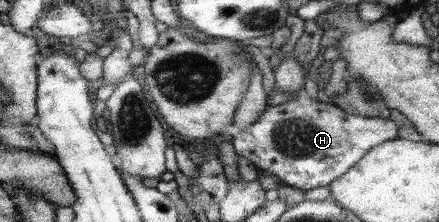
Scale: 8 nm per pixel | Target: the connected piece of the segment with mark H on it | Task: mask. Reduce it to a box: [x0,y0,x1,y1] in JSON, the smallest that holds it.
[232,92,398,191]

